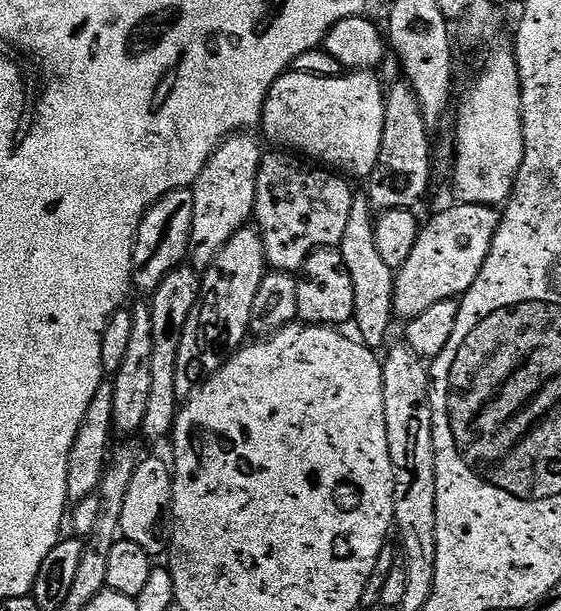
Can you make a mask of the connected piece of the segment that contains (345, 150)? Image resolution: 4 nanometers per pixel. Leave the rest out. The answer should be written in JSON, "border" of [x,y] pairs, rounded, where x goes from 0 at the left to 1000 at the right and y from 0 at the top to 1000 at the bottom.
{"border":[[[619,116],[601,126],[578,126],[576,165],[533,165],[535,121],[503,119],[469,170],[465,213],[499,245],[524,247],[626,293],[660,291],[679,247],[690,167],[686,139],[668,124],[661,116]]]}

